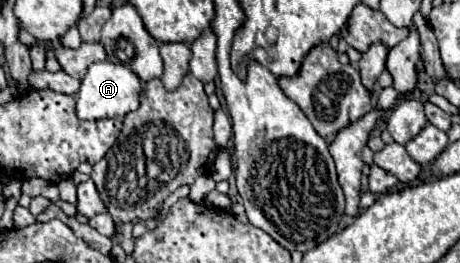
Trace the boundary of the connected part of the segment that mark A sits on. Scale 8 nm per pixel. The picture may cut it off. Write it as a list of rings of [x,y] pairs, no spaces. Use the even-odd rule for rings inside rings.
[[[109,60],[95,62],[87,68],[87,74],[81,80],[77,92],[77,116],[81,120],[99,120],[99,118],[123,118],[127,112],[139,106],[141,82],[135,72],[123,64],[113,64]]]

